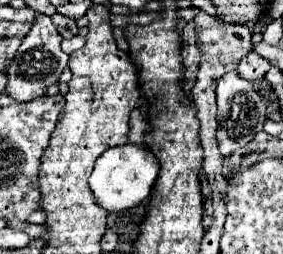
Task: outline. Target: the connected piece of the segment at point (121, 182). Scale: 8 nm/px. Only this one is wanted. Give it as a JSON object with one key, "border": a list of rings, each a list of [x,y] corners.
{"border":[[[137,145],[111,147],[97,159],[95,169],[89,177],[89,187],[93,191],[95,203],[101,205],[107,213],[123,213],[127,209],[137,207],[143,199],[149,197],[157,173],[159,173],[159,161],[149,149]]]}

